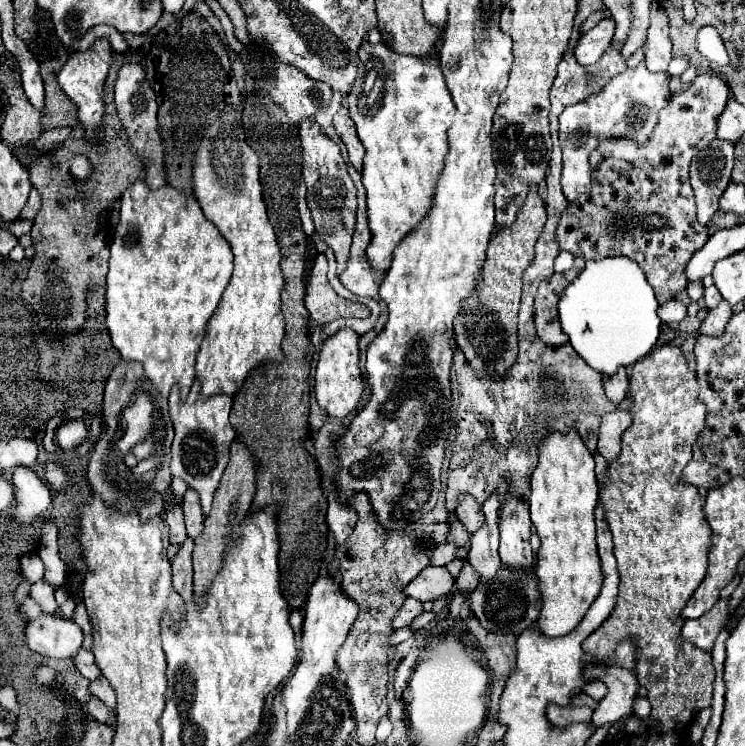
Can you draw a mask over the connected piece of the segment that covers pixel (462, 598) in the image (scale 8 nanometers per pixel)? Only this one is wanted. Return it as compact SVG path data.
M455 593L453 601L451 601L451 615L453 617L467 617L471 613L471 607L467 605L467 597L469 593Z

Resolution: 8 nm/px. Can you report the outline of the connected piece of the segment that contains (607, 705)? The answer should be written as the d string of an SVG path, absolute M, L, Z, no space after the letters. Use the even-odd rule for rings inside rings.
M587 665L585 678L598 679L608 688L608 693L598 703L592 715L591 723L595 727L613 724L623 717L633 715L633 703L639 689L635 673L620 667Z

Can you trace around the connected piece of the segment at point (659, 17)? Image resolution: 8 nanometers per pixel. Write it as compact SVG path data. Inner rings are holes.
M655 1L651 7L651 25L647 29L647 51L645 63L651 71L667 71L671 61L671 39L669 39L669 19L663 7Z

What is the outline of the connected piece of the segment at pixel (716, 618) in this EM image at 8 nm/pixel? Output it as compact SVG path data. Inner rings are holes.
M719 599L711 611L707 611L703 617L699 619L687 619L683 625L681 635L691 641L693 645L697 645L703 651L711 651L713 641L717 637L717 633L723 629L725 621L727 621L727 601Z

